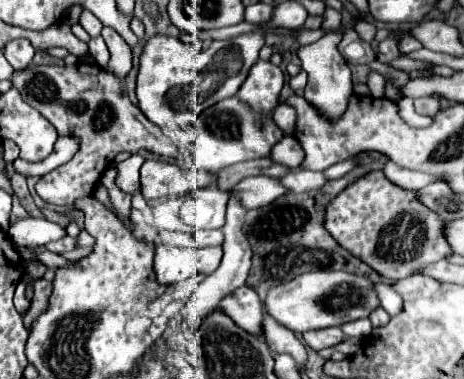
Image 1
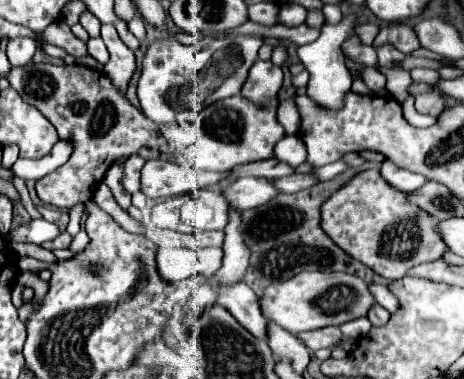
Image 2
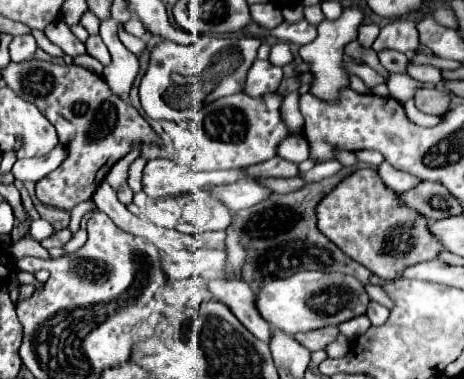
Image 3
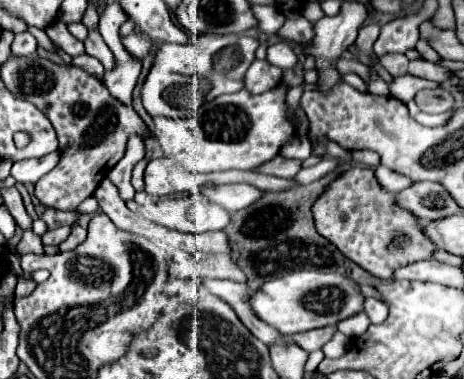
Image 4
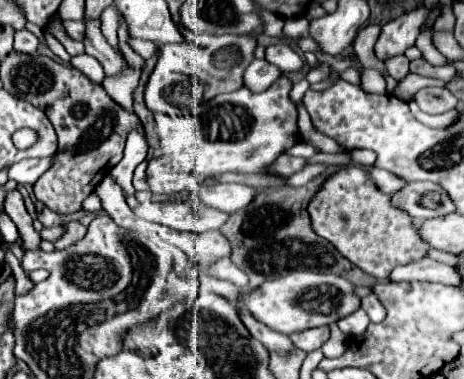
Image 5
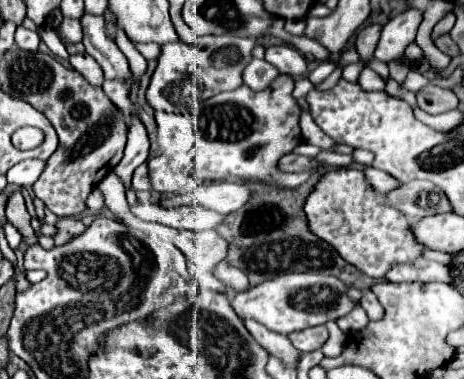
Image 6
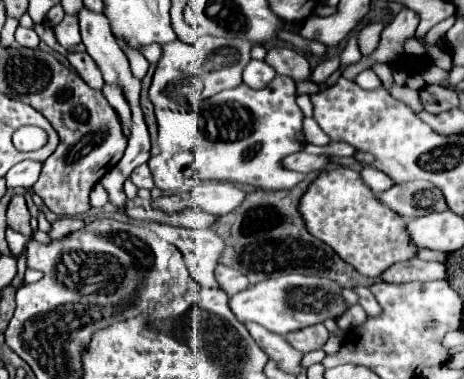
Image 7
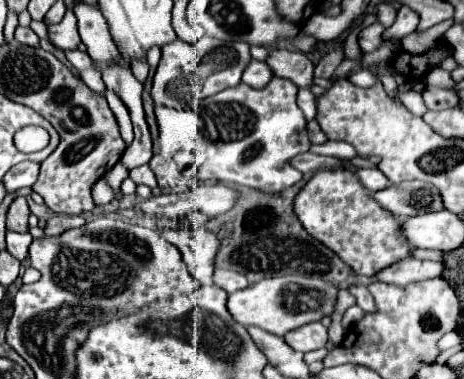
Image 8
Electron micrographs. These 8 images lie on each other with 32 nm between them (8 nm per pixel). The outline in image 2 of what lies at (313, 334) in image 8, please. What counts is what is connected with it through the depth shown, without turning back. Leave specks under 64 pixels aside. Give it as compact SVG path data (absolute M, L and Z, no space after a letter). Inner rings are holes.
M328 326L322 330L312 330L298 334L298 338L310 349L330 348L342 340L342 332L338 326Z

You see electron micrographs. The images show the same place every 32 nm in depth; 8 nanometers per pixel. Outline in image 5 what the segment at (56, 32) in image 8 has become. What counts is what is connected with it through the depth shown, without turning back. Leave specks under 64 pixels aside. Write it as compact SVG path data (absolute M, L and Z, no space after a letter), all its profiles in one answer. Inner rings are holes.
M68 20L68 22L64 22L64 28L66 28L66 32L68 32L68 36L72 36L74 40L82 40L86 34L86 26L84 26L84 22L72 22L72 20Z

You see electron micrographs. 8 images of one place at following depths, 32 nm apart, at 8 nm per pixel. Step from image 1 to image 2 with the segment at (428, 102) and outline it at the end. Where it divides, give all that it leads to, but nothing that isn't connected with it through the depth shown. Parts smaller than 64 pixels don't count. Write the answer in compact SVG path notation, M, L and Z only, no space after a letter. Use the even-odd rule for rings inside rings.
M436 90L426 92L416 96L416 110L420 114L430 114L430 116L438 116L444 110L444 96Z

